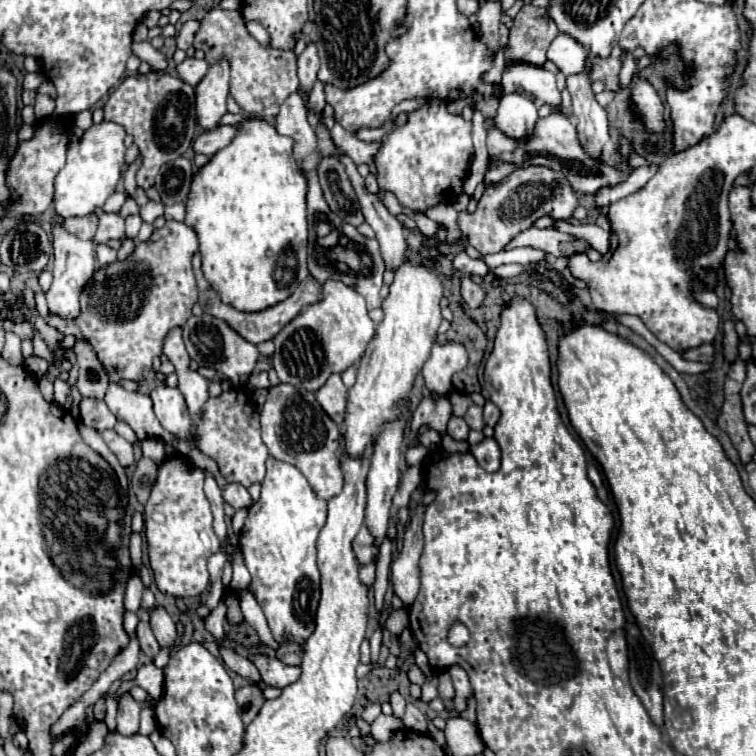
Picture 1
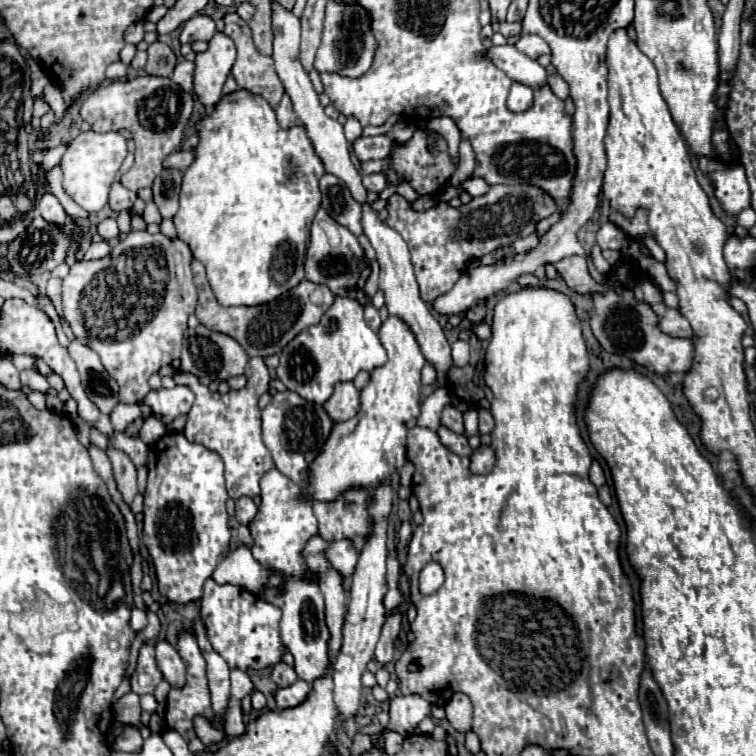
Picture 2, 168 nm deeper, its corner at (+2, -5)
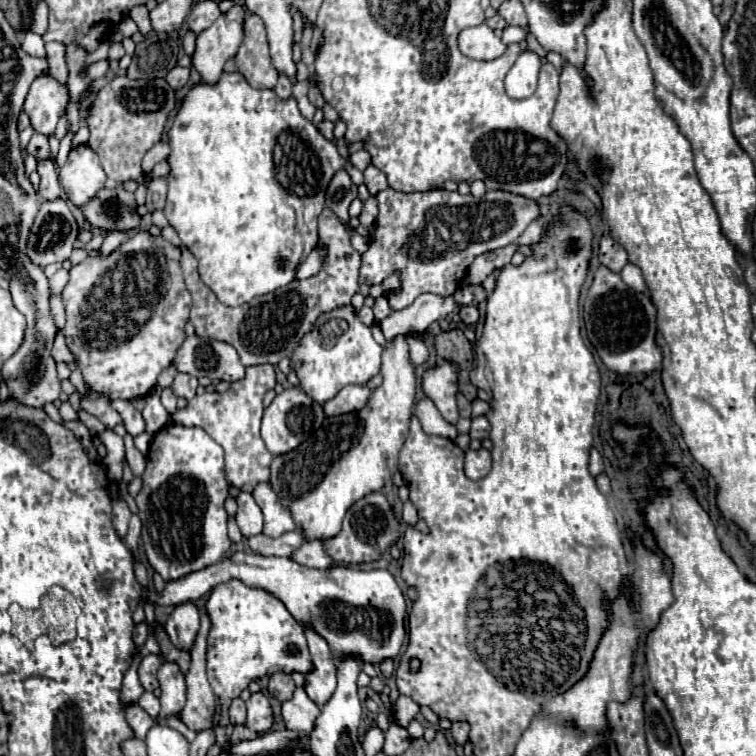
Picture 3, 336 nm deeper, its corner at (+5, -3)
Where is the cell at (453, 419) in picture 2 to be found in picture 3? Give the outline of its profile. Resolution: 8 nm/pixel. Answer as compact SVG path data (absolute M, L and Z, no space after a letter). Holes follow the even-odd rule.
M441 361L427 369L421 381L423 393L435 403L443 419L451 425L457 423L457 391L459 391L459 365L453 361Z

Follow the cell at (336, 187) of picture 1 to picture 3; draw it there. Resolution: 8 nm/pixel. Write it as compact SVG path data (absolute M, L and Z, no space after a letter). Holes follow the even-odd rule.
M341 169L339 173L335 173L329 189L327 189L327 195L325 195L325 203L329 209L333 209L339 219L343 223L349 221L349 213L347 213L347 207L349 203L357 197L357 185L351 181L351 177L347 175L345 169Z

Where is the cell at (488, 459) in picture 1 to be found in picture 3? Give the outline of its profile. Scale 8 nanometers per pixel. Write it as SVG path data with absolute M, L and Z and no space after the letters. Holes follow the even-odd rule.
M469 449L465 453L465 475L469 479L481 479L489 473L491 469L491 453L487 449L473 451Z

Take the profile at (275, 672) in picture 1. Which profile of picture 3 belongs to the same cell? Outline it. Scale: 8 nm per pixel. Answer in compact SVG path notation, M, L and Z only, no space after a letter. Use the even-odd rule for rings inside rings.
M295 689L293 699L283 703L283 719L289 731L299 731L309 735L315 729L319 713L321 709L307 697L305 689Z

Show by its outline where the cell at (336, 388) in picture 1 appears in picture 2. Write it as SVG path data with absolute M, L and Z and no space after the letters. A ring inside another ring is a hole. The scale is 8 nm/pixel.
M336 383L332 397L324 403L326 413L334 423L344 423L358 413L360 391L352 383Z

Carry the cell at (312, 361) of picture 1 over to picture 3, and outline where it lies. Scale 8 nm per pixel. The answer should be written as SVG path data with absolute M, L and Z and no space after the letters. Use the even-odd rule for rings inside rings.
M351 305L333 309L317 319L311 333L303 337L299 349L291 355L291 367L301 379L301 389L315 401L333 399L345 385L365 385L381 369L381 347L371 335L371 327L363 325Z

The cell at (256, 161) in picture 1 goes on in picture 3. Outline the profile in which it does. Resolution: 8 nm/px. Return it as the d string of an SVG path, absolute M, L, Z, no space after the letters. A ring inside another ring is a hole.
M235 71L235 73L221 73L219 81L215 85L207 85L207 83L197 83L189 89L189 93L185 95L175 121L171 125L171 129L167 131L169 137L169 147L171 153L167 157L171 173L167 175L167 183L169 183L169 193L167 193L167 205L165 205L165 217L169 219L169 225L177 231L177 235L181 237L183 245L195 255L195 259L199 261L199 275L203 279L203 283L219 297L221 303L225 305L243 305L247 301L251 301L257 295L265 295L271 293L287 283L291 283L295 279L297 273L297 265L313 251L313 247L317 245L317 217L325 207L325 191L327 185L331 183L335 171L339 171L345 165L345 159L335 151L335 143L327 141L319 129L305 119L299 109L297 109L297 101L293 97L289 99L279 99L277 93L273 89L253 89L245 77ZM285 131L285 149L279 149L279 135Z

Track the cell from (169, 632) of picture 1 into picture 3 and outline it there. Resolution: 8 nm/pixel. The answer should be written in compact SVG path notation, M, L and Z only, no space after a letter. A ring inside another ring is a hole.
M163 663L159 673L161 683L161 711L155 717L157 723L161 723L167 717L181 717L181 709L185 705L185 677L179 671L175 663Z

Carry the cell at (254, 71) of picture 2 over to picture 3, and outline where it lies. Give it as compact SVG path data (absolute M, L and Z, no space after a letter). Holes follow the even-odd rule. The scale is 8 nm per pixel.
M247 15L245 21L245 39L239 47L237 55L237 69L245 75L247 83L257 89L273 89L277 81L277 69L271 63L269 55L269 43L265 37L265 25L263 27L251 27L251 15Z

